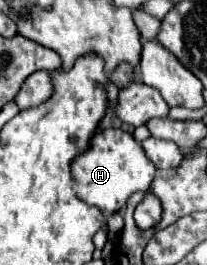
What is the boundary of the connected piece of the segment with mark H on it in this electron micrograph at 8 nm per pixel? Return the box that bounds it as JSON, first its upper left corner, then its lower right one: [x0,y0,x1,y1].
[73,129,155,215]

